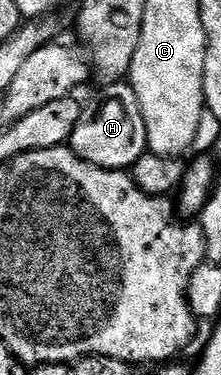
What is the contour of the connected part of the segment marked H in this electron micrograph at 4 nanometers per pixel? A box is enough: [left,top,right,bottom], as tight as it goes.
[68,82,147,171]

